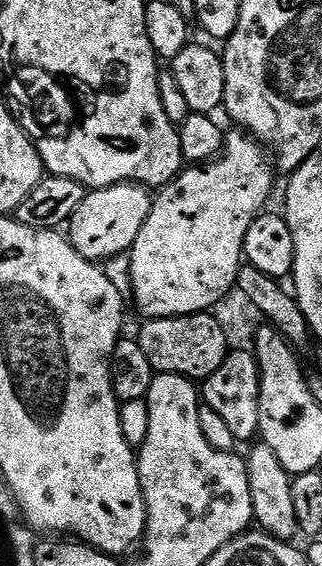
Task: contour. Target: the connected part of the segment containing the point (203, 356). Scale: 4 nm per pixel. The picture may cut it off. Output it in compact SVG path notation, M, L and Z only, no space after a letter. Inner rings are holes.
M197 312L195 316L171 316L165 320L148 320L145 325L138 334L138 341L143 353L150 360L150 366L157 373L169 372L184 376L193 382L203 382L207 376L214 374L214 370L218 370L218 366L222 366L230 351L222 326L208 312Z

